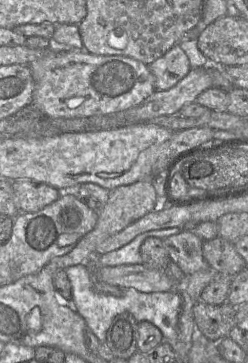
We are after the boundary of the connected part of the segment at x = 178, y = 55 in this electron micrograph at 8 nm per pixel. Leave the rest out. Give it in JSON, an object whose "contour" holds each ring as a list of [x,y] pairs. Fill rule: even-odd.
{"contour":[[[179,43],[148,66],[154,75],[156,90],[175,86],[191,70],[189,59]]]}

